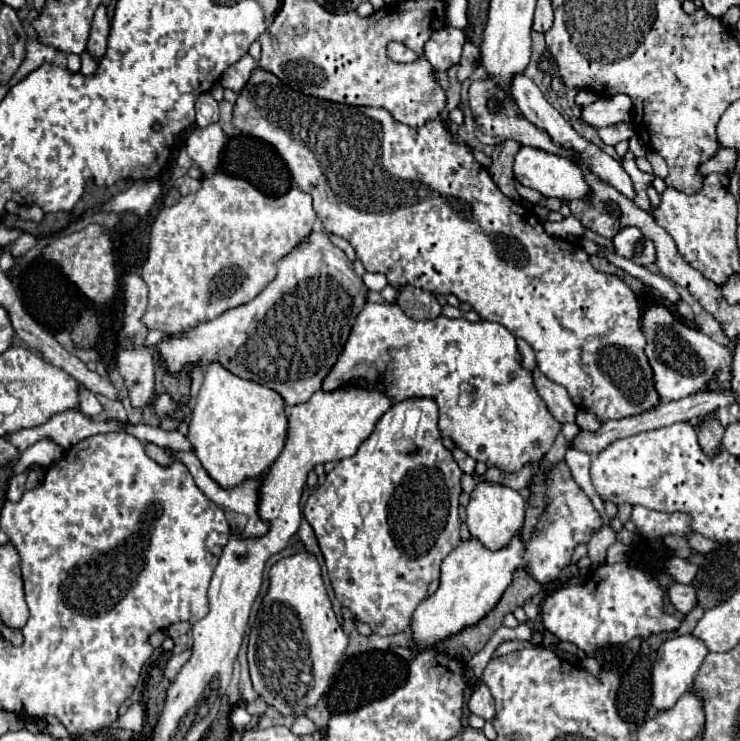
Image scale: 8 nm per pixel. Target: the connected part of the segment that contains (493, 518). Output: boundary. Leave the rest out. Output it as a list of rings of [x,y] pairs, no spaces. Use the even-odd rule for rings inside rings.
[[[479,482],[471,492],[471,500],[467,504],[467,528],[473,538],[477,538],[485,548],[499,550],[505,548],[523,528],[525,520],[525,498],[511,490],[509,486],[497,482]]]

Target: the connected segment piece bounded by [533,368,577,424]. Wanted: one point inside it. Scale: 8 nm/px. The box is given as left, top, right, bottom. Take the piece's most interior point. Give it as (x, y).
(555, 396)

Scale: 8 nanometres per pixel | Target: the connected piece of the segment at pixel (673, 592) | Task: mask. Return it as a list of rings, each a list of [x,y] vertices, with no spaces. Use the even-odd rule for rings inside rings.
[[[671,584],[667,590],[671,604],[681,612],[689,614],[697,604],[695,604],[695,586],[691,584]]]

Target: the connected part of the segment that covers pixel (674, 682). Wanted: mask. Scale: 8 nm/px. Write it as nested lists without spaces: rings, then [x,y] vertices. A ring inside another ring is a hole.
[[[677,636],[671,640],[665,640],[657,652],[657,660],[653,666],[653,706],[657,710],[667,710],[677,704],[677,700],[693,688],[693,678],[697,670],[701,668],[703,660],[707,656],[707,648],[701,640],[695,636]]]

